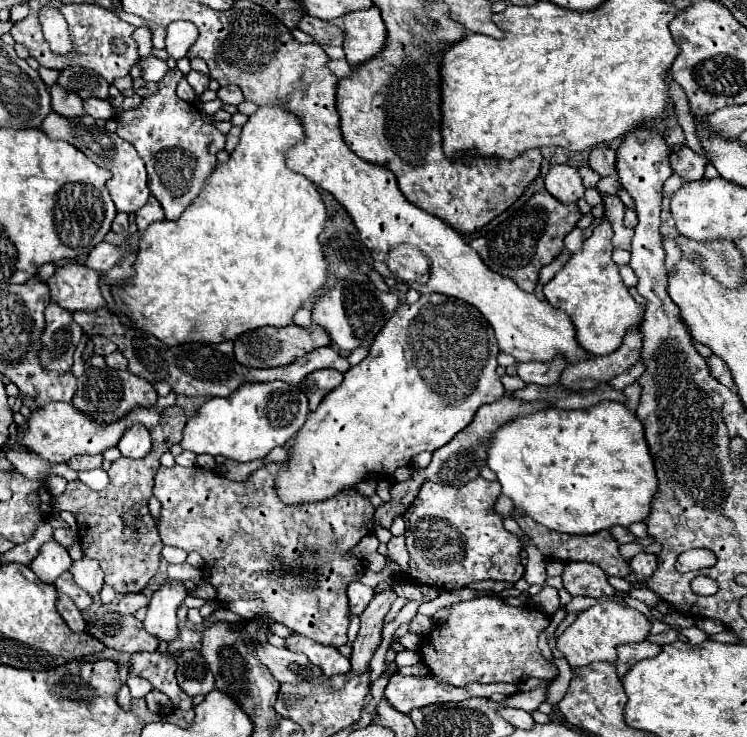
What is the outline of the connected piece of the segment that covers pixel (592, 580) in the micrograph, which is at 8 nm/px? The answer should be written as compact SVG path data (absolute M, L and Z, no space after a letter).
M571 562L563 572L563 586L571 596L613 596L615 588L607 582L607 576L597 564Z

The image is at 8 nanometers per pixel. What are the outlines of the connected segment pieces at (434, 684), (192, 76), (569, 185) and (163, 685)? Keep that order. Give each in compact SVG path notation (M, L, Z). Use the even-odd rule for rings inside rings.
M391 674L389 684L385 688L385 700L403 714L409 714L413 708L423 708L431 704L445 704L445 702L461 702L471 696L483 696L481 688L473 694L467 688L449 686L437 682L433 676L417 678L417 676L401 676Z
M191 70L191 72L187 74L187 82L191 84L191 88L193 88L197 94L201 94L201 92L207 90L209 76L207 76L207 74L201 74L201 72L197 72L197 70Z
M563 164L551 166L551 170L545 178L545 188L551 192L551 196L555 196L563 204L577 202L579 198L583 198L583 192L585 192L579 172L571 166L563 166Z
M139 652L129 660L129 672L137 674L153 684L155 690L167 694L175 708L189 710L193 707L192 698L187 696L175 676L175 658L167 658L161 652Z

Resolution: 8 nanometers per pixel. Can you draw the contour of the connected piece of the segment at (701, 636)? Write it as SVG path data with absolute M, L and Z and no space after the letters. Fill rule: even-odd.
M696 626L690 628L676 628L681 634L686 636L691 644L700 644L707 640L709 636Z

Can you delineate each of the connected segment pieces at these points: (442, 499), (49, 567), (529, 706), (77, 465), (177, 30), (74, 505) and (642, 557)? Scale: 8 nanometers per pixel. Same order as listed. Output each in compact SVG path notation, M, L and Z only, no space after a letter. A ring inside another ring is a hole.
M481 476L465 486L425 482L411 508L403 514L409 550L409 570L405 570L405 578L413 584L439 590L465 588L477 580L515 584L525 572L519 558L523 544L519 536L505 530L503 518L495 512L499 494L501 484Z
M55 540L45 542L41 546L37 558L29 564L29 568L35 572L35 576L45 584L53 584L55 578L61 576L69 566L71 566L71 558L67 554L67 548Z
M541 684L529 692L519 692L519 694L513 694L505 706L513 706L513 708L521 708L521 710L527 710L527 712L533 712L539 708L539 704L547 698L547 684Z
M97 454L97 456L75 456L73 460L69 460L69 468L73 468L75 472L81 472L81 470L91 470L95 466L101 466L103 462L103 456Z
M173 22L167 26L167 46L165 50L175 58L183 58L187 56L189 48L193 46L193 42L197 40L197 26L193 22Z
M171 406L163 410L163 420L155 428L151 428L153 450L139 460L119 458L109 468L109 486L101 492L93 492L83 482L69 482L65 492L55 498L53 510L69 510L79 524L79 542L83 546L83 554L99 560L105 572L105 584L113 586L117 594L141 592L147 582L159 570L161 558L161 540L157 534L157 524L149 514L147 500L153 494L153 476L159 468L159 456L167 452L173 444L181 440L181 432L185 428L187 416L181 406Z
M641 552L631 560L631 568L635 568L635 580L639 584L643 584L653 576L653 572L657 568L657 558L655 558L655 554L643 554Z

